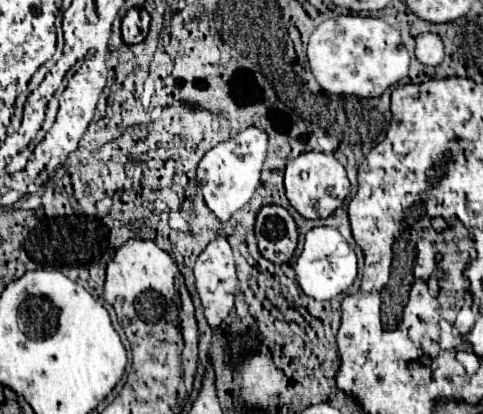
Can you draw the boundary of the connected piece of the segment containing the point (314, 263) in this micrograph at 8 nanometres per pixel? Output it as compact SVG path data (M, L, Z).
M329 226L313 228L305 234L305 246L301 256L295 262L295 274L297 282L303 288L303 292L315 300L331 300L345 292L355 276L357 276L357 256L353 246L347 244L347 240Z

